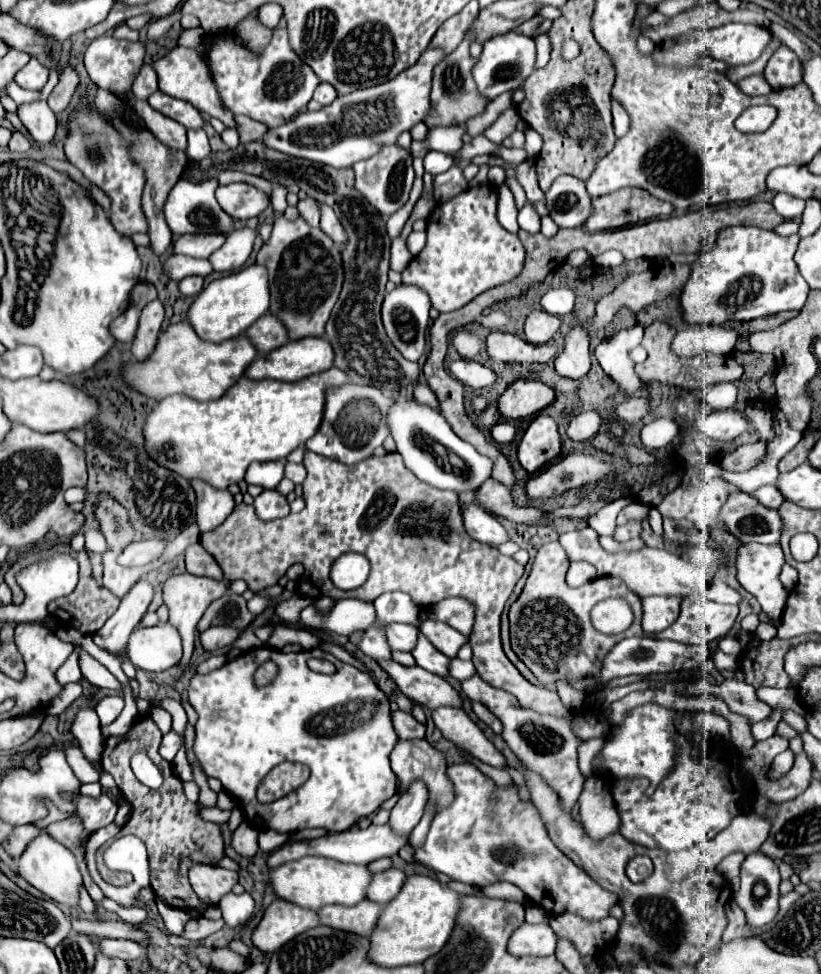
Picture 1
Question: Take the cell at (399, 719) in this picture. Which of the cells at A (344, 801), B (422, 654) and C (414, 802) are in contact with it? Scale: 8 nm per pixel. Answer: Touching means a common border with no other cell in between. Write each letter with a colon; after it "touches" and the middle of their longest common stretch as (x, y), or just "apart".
A: touches (394, 726)
B: apart
C: apart

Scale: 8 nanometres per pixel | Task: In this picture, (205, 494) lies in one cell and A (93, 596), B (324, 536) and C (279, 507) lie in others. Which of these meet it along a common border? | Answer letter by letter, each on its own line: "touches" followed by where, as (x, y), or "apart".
A: apart
B: touches (221, 523)
C: apart

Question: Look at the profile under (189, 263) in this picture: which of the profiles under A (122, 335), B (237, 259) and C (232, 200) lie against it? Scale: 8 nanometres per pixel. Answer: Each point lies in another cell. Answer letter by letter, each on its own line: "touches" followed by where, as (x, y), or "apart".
A: apart
B: touches (210, 265)
C: apart

